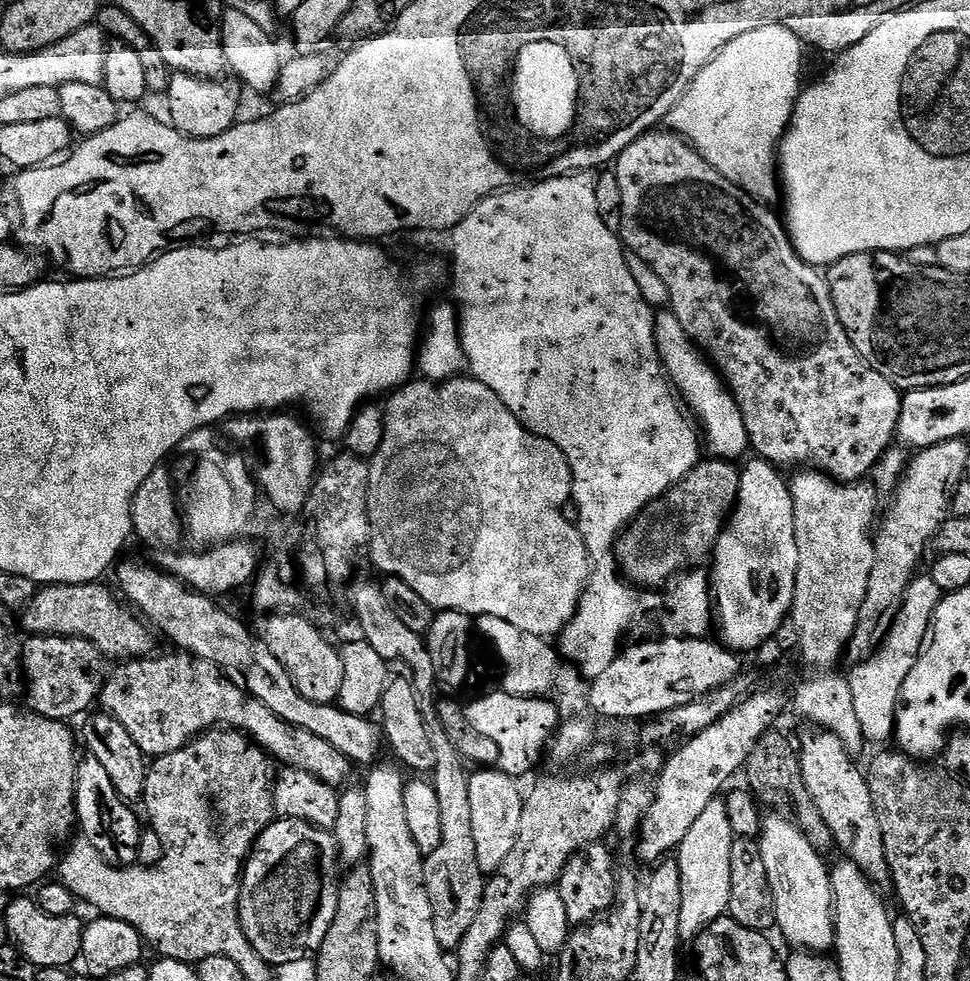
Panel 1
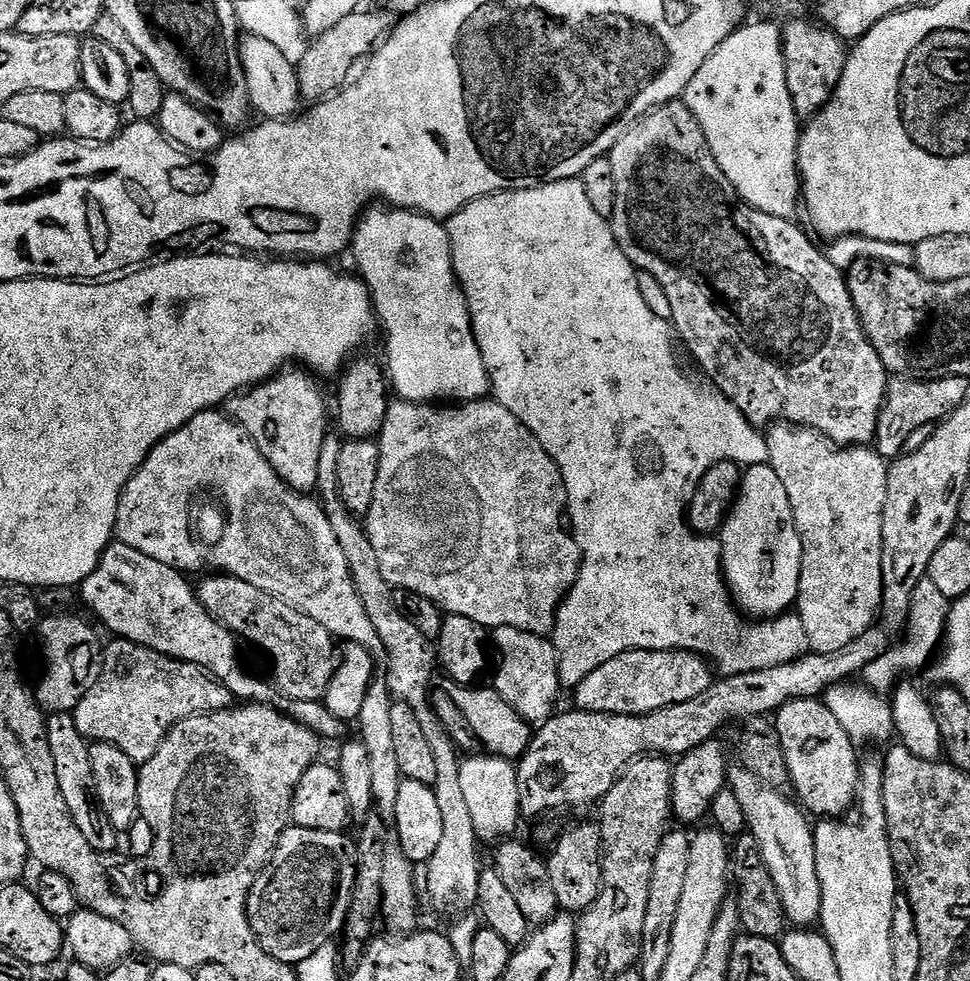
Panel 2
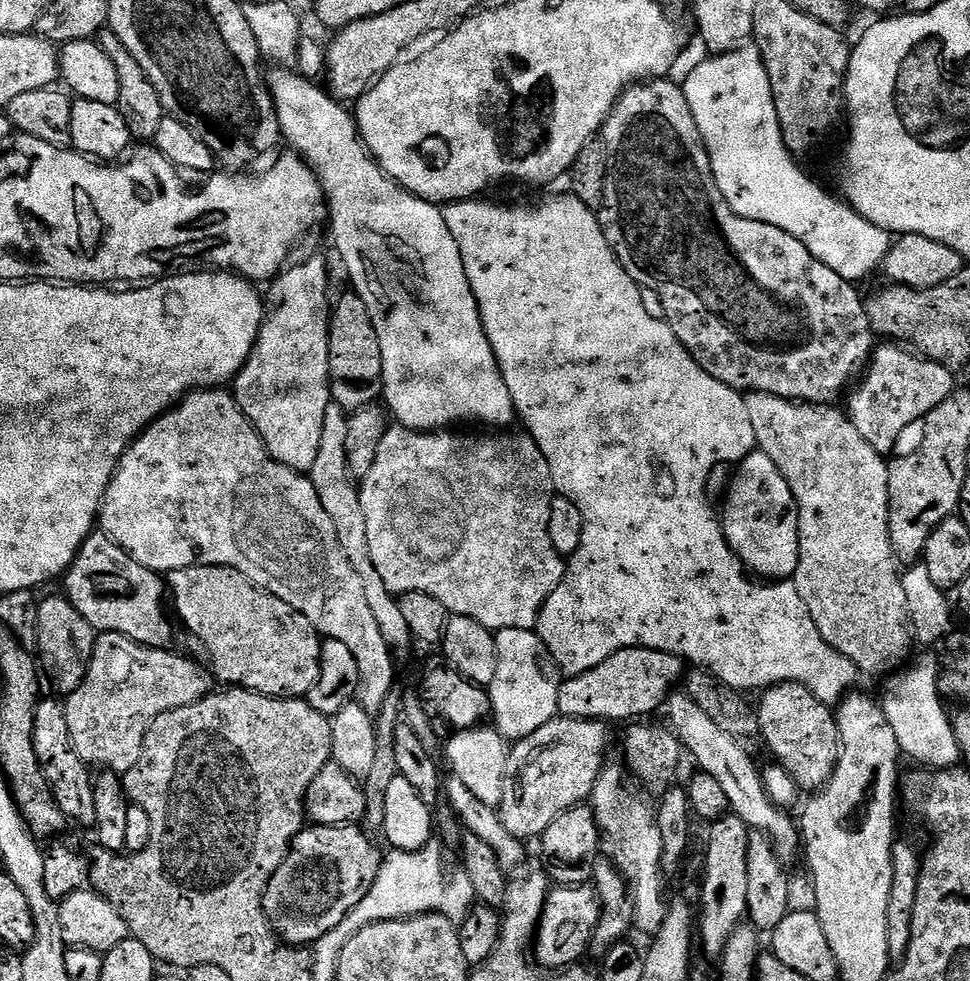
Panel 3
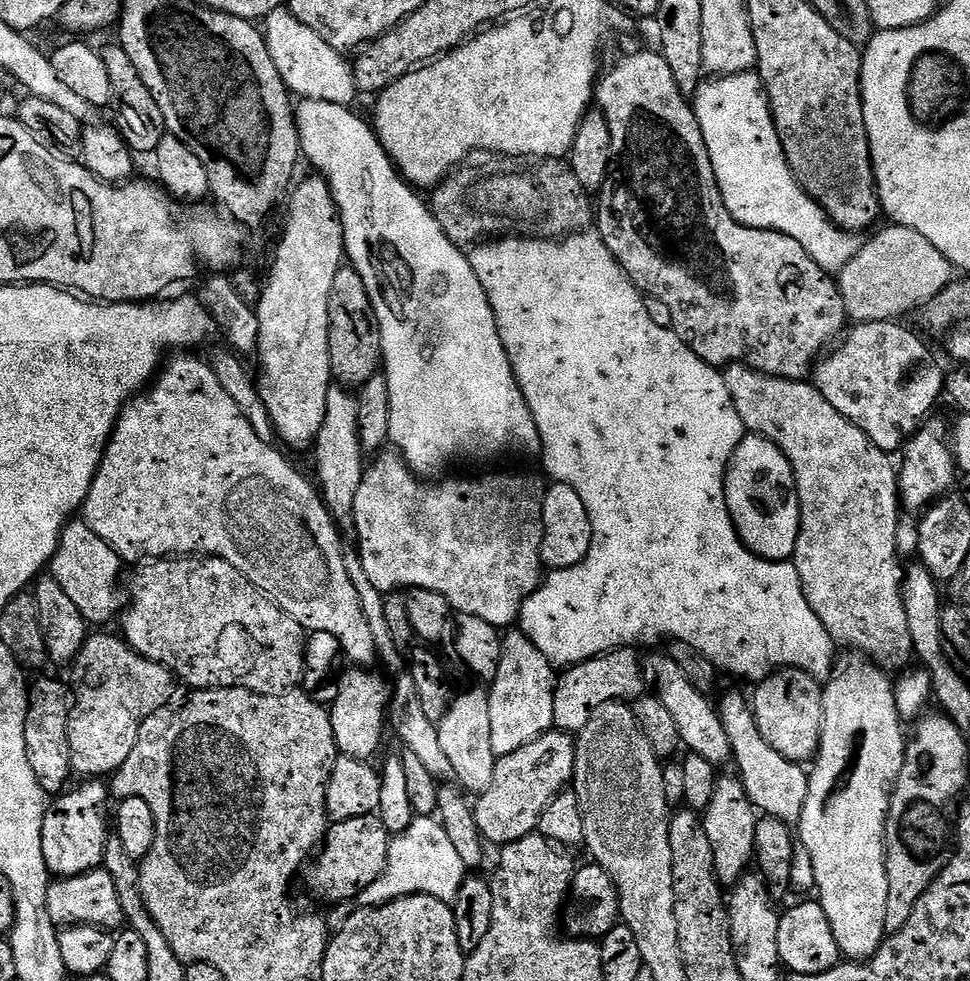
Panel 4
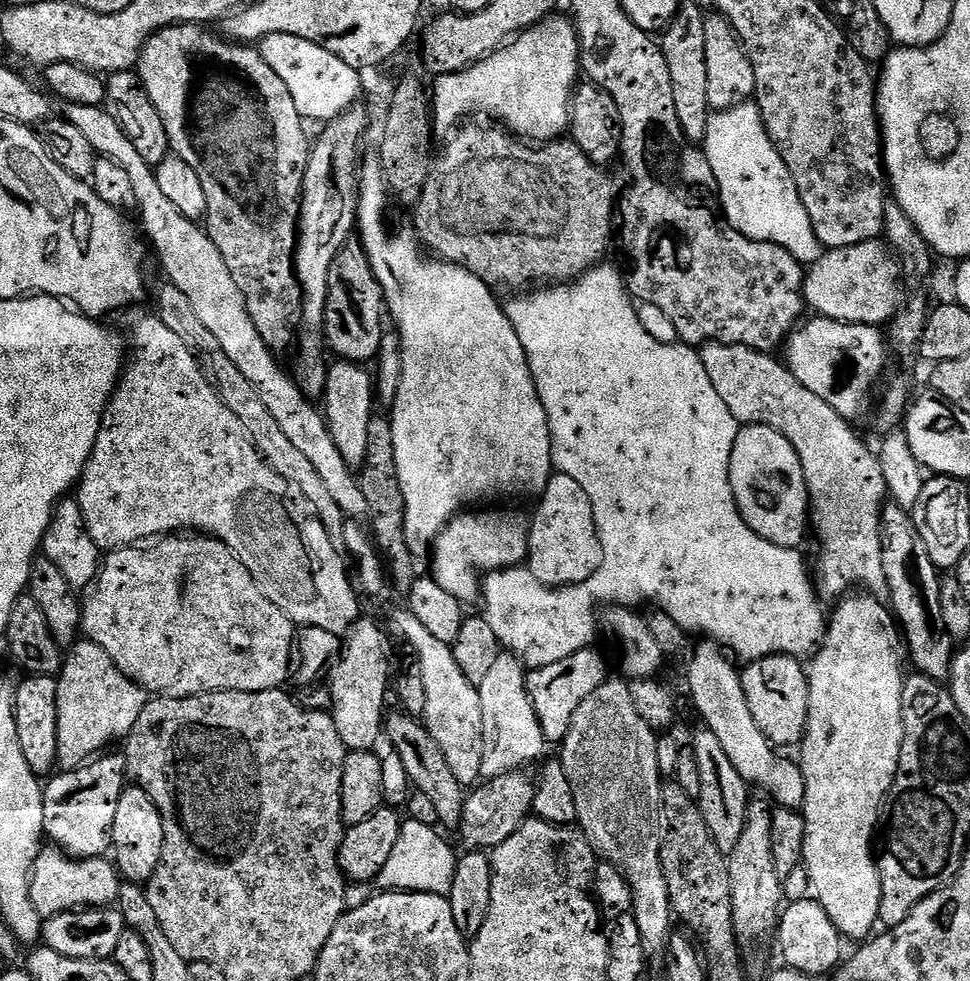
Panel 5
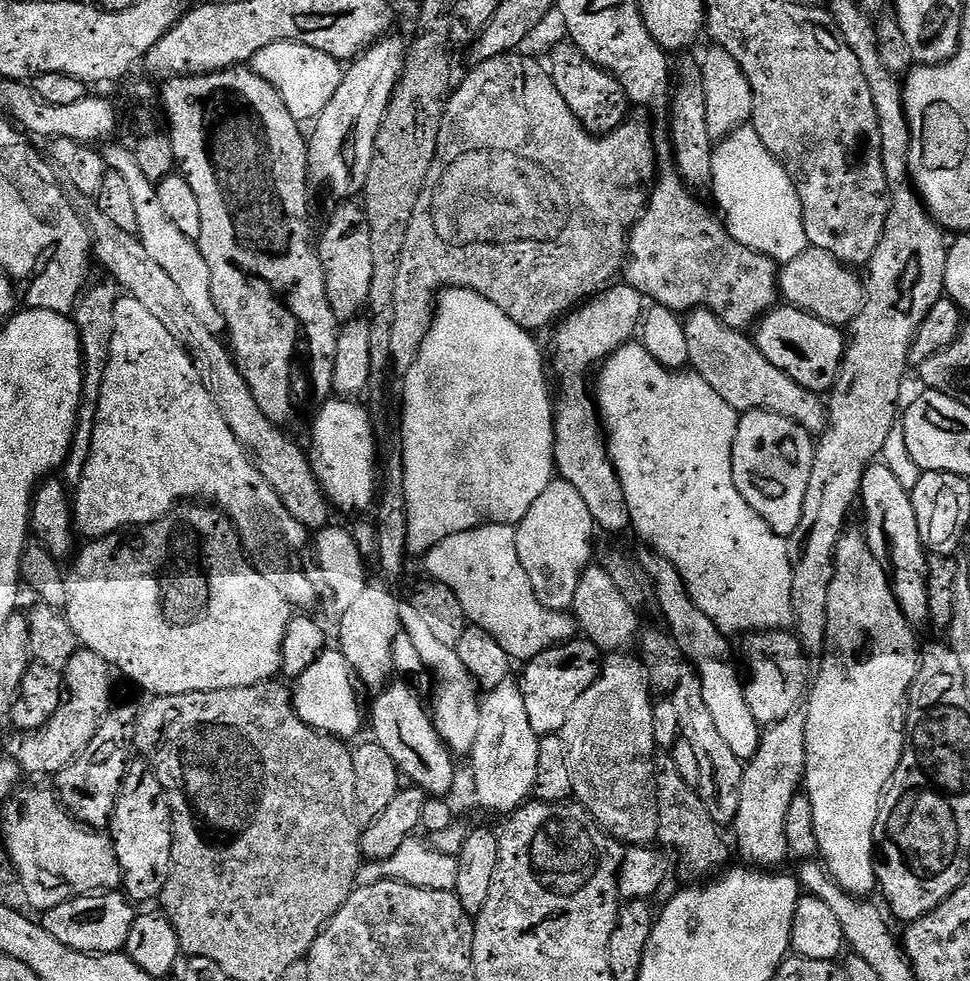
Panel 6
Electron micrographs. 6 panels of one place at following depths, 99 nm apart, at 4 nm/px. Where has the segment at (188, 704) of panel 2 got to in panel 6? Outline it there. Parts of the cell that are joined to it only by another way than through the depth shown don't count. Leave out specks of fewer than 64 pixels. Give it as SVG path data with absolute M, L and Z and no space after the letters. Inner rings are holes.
M78 650L62 669L62 699L56 705L50 722L42 730L27 733L24 740L12 744L11 759L20 765L21 773L55 777L67 764L73 764L99 730L109 708L113 707L112 676L108 664L93 652Z

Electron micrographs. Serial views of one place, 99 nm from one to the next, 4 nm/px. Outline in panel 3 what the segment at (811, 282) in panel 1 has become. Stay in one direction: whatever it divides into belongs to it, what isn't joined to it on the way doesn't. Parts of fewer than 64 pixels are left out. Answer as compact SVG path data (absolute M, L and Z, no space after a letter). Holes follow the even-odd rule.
M653 78L647 82L632 85L621 96L608 121L602 129L602 147L608 154L608 181L606 182L606 198L604 205L598 210L600 225L606 234L606 242L614 250L614 254L622 262L626 274L634 278L641 289L654 290L661 298L665 310L665 320L674 330L678 342L686 346L686 350L718 382L730 386L735 392L751 394L761 392L778 398L794 400L802 404L835 405L840 395L843 397L857 383L858 377L867 369L874 351L874 333L868 317L865 301L856 293L857 285L851 280L842 278L830 270L798 238L790 238L786 230L778 230L778 226L770 226L766 222L754 222L750 218L742 218L734 214L730 202L722 198L722 190L718 190L714 170L710 166L710 154L704 144L702 134L698 130L698 122L694 122L694 110L690 110L690 102L686 102L683 87L672 78Z

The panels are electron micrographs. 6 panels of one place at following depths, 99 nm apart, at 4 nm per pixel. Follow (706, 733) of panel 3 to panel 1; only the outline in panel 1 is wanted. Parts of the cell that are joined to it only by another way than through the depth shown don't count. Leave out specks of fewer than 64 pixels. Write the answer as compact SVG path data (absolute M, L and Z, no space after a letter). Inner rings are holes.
M768 814L763 817L760 826L760 835L758 837L760 849L762 850L762 858L766 861L766 874L770 877L770 890L774 890L774 906L776 907L776 928L786 939L793 945L796 950L806 952L815 952L817 954L828 954L833 951L836 943L836 899L832 896L832 874L829 865L824 865L825 857L814 846L810 846L810 842L806 842L806 836L802 834L802 830L798 830L795 824L785 816Z

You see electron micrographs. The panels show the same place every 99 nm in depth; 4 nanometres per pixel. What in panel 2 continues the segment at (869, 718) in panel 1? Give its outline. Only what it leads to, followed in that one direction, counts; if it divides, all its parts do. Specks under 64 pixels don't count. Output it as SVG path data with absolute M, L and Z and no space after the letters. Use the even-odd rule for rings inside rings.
M926 578L920 580L912 595L912 605L906 621L908 641L900 649L897 647L891 654L879 656L877 660L870 662L870 666L866 666L866 670L862 674L863 683L873 692L888 694L909 675L907 672L916 672L919 668L926 667L928 659L932 656L932 651L939 644L941 647L942 641L945 639L948 630L949 607L950 601L946 598L946 594L941 594L935 588L934 582L930 582Z

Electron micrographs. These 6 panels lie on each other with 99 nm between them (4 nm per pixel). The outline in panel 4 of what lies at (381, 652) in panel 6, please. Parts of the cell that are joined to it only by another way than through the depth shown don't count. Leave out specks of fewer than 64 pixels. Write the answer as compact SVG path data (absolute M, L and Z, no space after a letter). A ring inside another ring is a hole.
M364 666L349 667L349 672L341 678L336 688L336 696L330 703L330 715L334 726L334 738L340 756L355 760L373 759L372 755L380 748L386 732L390 684L378 673Z

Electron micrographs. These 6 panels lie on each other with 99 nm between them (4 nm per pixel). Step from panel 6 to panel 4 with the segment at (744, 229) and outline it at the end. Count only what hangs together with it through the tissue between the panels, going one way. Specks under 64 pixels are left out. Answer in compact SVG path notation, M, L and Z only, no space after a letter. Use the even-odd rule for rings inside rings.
M751 71L705 79L696 91L694 107L726 210L730 210L730 214L739 224L762 230L774 230L786 234L786 238L794 238L794 242L798 242L798 246L802 246L802 250L806 250L806 254L810 254L810 258L814 258L814 262L818 262L818 266L822 266L825 272L840 273L846 262L850 262L850 258L858 254L862 243L861 237L854 232L843 232L820 209L818 202L814 202L806 195L794 178L786 162L778 130L774 126L774 118L768 105L768 93L765 92L764 83L760 81L759 75Z

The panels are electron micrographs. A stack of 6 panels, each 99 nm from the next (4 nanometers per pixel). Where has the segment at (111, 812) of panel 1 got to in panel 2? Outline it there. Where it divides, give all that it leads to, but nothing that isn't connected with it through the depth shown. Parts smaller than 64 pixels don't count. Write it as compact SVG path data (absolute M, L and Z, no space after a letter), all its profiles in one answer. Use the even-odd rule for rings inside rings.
M53 712L47 717L48 741L50 754L54 754L54 767L58 769L58 790L62 790L62 798L66 798L66 806L70 806L70 814L82 830L86 842L99 852L116 852L118 833L99 807L94 806L94 787L90 762L89 741L78 734L76 717L71 712Z

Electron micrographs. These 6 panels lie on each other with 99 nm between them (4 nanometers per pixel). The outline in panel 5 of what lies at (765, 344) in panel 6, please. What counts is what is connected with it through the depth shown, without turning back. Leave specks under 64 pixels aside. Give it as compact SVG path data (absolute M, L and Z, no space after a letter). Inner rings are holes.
M825 316L811 319L805 319L786 341L788 369L794 374L794 378L798 378L798 382L802 382L802 386L806 386L806 390L818 394L822 402L834 406L834 410L838 410L844 420L856 422L859 416L867 414L868 407L872 404L872 387L888 364L889 341L885 333L883 336L880 333L883 331L874 324L843 324L837 320L828 320Z

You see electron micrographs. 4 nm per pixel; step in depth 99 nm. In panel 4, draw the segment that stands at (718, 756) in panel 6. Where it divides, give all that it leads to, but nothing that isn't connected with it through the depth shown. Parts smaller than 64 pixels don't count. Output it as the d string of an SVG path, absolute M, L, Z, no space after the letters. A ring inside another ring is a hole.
M721 775L714 786L714 798L710 798L710 806L702 813L706 838L710 838L710 850L714 852L714 870L718 874L721 885L731 886L740 881L741 876L749 871L756 855L754 846L754 830L758 819L758 811L747 796L739 775Z

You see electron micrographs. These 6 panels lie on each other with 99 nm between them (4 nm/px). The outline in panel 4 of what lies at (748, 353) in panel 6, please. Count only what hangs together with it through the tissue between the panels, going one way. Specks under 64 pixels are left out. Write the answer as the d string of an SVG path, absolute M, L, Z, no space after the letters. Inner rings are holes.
M729 364L727 368L723 369L723 374L726 386L730 390L730 398L738 410L738 418L742 418L745 429L751 435L761 436L774 442L774 446L778 446L778 450L782 450L782 454L786 454L786 458L794 470L798 502L800 503L800 533L798 534L794 563L798 570L798 578L802 578L802 590L806 594L806 602L810 602L810 610L814 610L814 614L818 614L822 626L826 626L830 638L837 645L892 644L894 655L911 657L913 655L912 639L910 638L910 622L906 622L902 561L899 554L896 553L895 546L895 535L899 518L902 515L902 505L900 503L898 468L894 460L892 464L893 457L889 453L883 452L878 446L874 446L874 442L870 442L870 438L866 438L866 434L862 434L862 430L858 430L858 426L854 426L845 416L838 414L838 410L834 410L834 406L830 406L830 402L826 398L822 398L815 383L767 376L761 372L755 372L753 368L748 368L744 364Z

